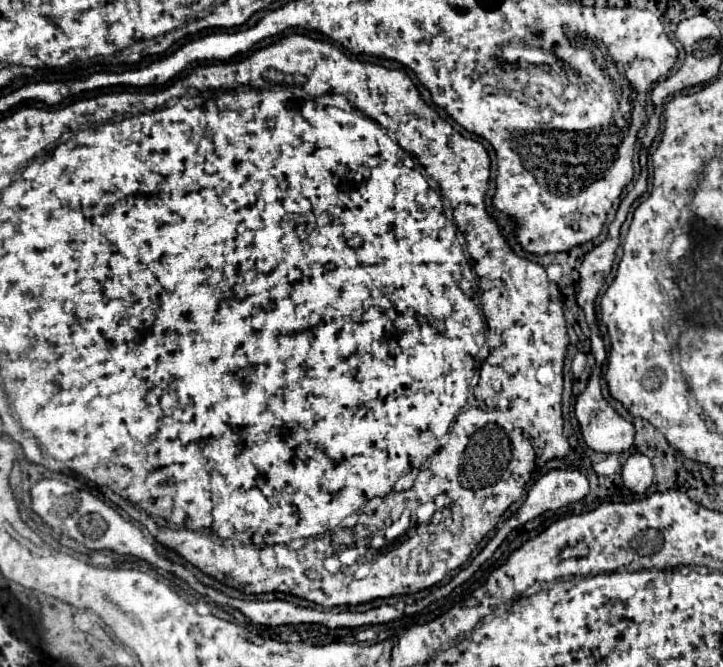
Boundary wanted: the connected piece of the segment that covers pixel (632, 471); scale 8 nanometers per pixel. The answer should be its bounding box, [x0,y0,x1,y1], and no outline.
[622,453,654,493]

